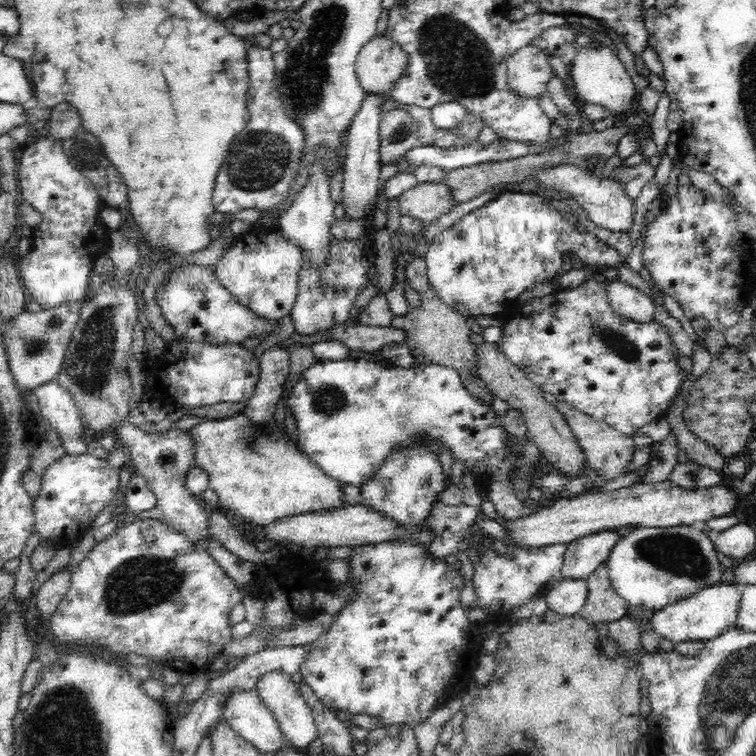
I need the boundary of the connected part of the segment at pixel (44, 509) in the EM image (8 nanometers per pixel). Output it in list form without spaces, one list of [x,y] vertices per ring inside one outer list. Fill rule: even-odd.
[[[90,453],[61,456],[46,468],[41,476],[38,496],[33,499],[34,528],[40,540],[48,540],[56,549],[74,546],[80,534],[88,529],[120,488],[119,474],[106,461]]]

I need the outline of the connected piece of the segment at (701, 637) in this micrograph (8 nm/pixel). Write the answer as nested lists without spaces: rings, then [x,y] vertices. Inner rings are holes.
[[[726,580],[698,589],[698,592],[684,600],[668,604],[665,608],[654,612],[654,616],[649,622],[656,634],[660,635],[661,640],[666,638],[674,645],[687,641],[706,642],[737,627],[740,604],[741,587]]]

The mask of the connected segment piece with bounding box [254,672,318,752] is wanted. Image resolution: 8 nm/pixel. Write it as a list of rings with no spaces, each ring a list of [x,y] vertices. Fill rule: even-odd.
[[[282,672],[266,674],[258,680],[254,689],[258,691],[258,695],[262,697],[270,712],[276,717],[286,742],[290,742],[292,747],[295,747],[297,750],[306,752],[309,744],[318,739],[318,730],[316,729],[311,708],[303,699],[298,685],[291,680],[291,676]]]

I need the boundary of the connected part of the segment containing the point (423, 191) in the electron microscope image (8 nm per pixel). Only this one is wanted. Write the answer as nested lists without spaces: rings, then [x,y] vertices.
[[[443,181],[430,182],[430,184],[419,183],[414,188],[406,190],[397,200],[401,216],[412,216],[412,218],[429,221],[430,223],[436,222],[443,214],[450,212],[450,210],[458,205],[458,203],[454,203],[452,191],[450,191],[450,188]]]

